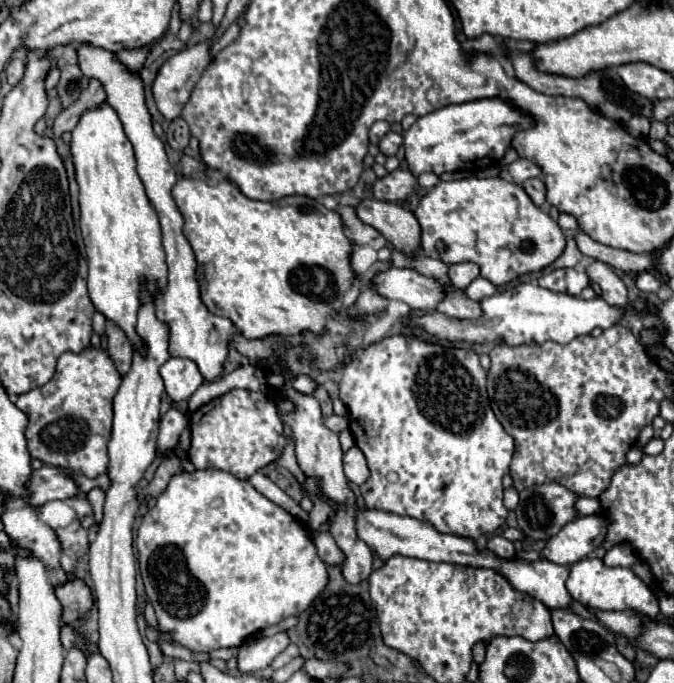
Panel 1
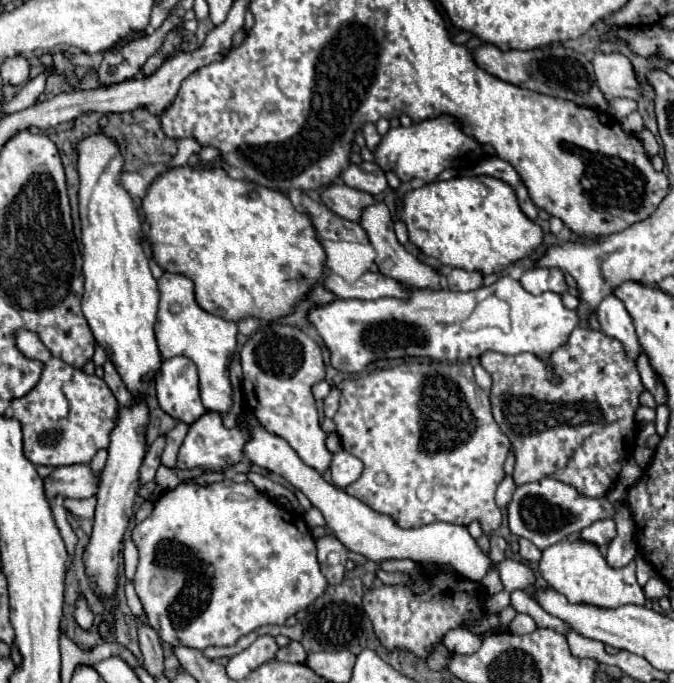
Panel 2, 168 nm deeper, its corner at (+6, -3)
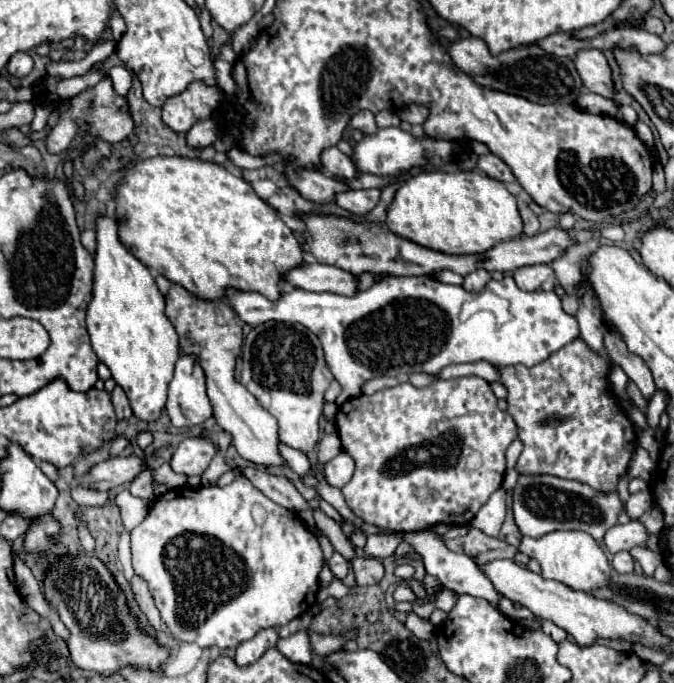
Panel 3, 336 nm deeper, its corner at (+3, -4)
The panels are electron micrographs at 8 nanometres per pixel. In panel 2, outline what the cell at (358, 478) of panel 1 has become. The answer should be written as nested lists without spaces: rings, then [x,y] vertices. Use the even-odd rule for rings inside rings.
[[[344,450],[334,454],[332,464],[330,464],[330,474],[332,474],[334,486],[346,488],[348,484],[352,484],[354,480],[360,478],[362,468],[364,466],[362,466],[362,462],[356,456],[352,456],[352,454],[344,452]]]

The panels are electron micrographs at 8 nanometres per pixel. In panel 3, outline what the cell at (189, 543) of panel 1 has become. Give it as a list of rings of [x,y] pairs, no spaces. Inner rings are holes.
[[[237,475],[235,481],[231,485],[219,487],[219,485],[209,485],[209,487],[197,487],[197,489],[171,489],[165,495],[157,497],[157,501],[153,503],[149,515],[143,519],[143,523],[139,523],[133,531],[131,531],[131,553],[133,553],[133,569],[135,575],[139,575],[147,585],[149,591],[155,599],[155,605],[161,613],[163,623],[167,625],[169,633],[183,643],[197,643],[199,647],[211,647],[217,645],[219,649],[227,649],[227,647],[237,647],[239,643],[255,637],[261,629],[267,627],[283,627],[289,621],[293,621],[295,617],[299,617],[301,613],[305,613],[307,609],[311,609],[311,605],[315,603],[315,591],[319,591],[319,573],[323,569],[323,553],[319,547],[317,537],[301,523],[299,515],[295,511],[289,511],[281,505],[277,505],[275,501],[271,501],[269,497],[265,497],[247,477]]]

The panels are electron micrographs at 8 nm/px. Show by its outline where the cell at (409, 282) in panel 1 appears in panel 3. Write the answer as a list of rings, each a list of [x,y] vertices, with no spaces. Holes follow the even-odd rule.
[[[305,263],[285,275],[285,281],[293,287],[315,291],[315,293],[337,293],[345,297],[353,297],[359,289],[359,277],[339,269],[335,265],[323,263]]]

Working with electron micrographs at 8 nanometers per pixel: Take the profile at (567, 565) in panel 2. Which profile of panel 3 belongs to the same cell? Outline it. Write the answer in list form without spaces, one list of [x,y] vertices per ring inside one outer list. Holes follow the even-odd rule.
[[[559,531],[549,533],[541,539],[523,537],[519,551],[527,553],[529,557],[535,557],[541,563],[541,575],[551,581],[559,581],[575,591],[595,591],[611,583],[611,567],[609,561],[601,549],[601,545],[589,535],[579,531]]]

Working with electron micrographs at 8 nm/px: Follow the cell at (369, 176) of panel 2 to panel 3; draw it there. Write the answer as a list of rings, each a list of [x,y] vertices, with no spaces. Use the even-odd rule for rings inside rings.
[[[337,147],[325,149],[325,151],[321,153],[321,161],[323,161],[325,169],[327,169],[331,175],[339,177],[339,179],[351,181],[351,179],[355,179],[355,177],[359,175],[359,169],[355,167],[353,159],[347,157],[347,155],[343,155]]]

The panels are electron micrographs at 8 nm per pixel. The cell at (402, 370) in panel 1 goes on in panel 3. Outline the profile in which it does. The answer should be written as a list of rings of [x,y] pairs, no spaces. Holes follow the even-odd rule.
[[[459,377],[459,379],[437,379],[433,383],[429,383],[427,387],[413,387],[409,381],[405,383],[399,383],[391,389],[383,389],[383,391],[377,391],[373,395],[359,395],[359,397],[353,397],[349,401],[345,401],[345,405],[339,407],[337,411],[337,417],[335,417],[335,423],[337,423],[337,433],[341,437],[341,443],[343,443],[343,451],[347,451],[353,459],[355,459],[355,475],[353,479],[343,487],[343,495],[345,495],[345,501],[349,505],[349,509],[361,517],[365,523],[369,525],[375,525],[379,529],[391,529],[391,531],[423,531],[423,529],[429,529],[429,527],[435,527],[439,523],[445,523],[445,525],[469,525],[471,519],[477,515],[477,511],[489,501],[491,493],[495,493],[499,487],[501,487],[501,481],[503,481],[503,473],[505,473],[505,449],[509,447],[511,441],[517,439],[517,425],[513,421],[513,417],[507,413],[507,411],[501,411],[497,407],[497,397],[493,395],[493,391],[489,389],[489,383],[481,377]],[[443,433],[447,433],[447,449],[437,449],[433,447],[433,439],[441,437]]]

